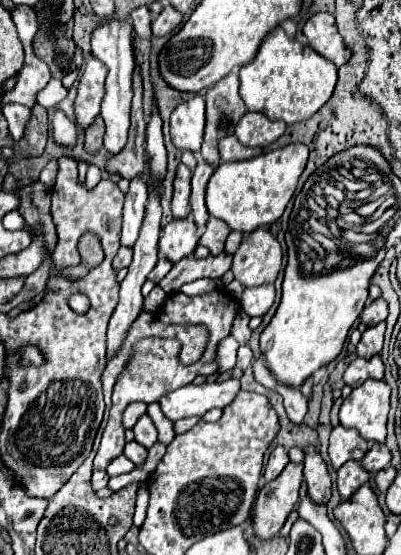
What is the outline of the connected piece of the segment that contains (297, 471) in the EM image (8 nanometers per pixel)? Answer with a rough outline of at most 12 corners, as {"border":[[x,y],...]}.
{"border":[[289,462],[265,484],[253,530],[273,538],[299,502],[303,464]]}

